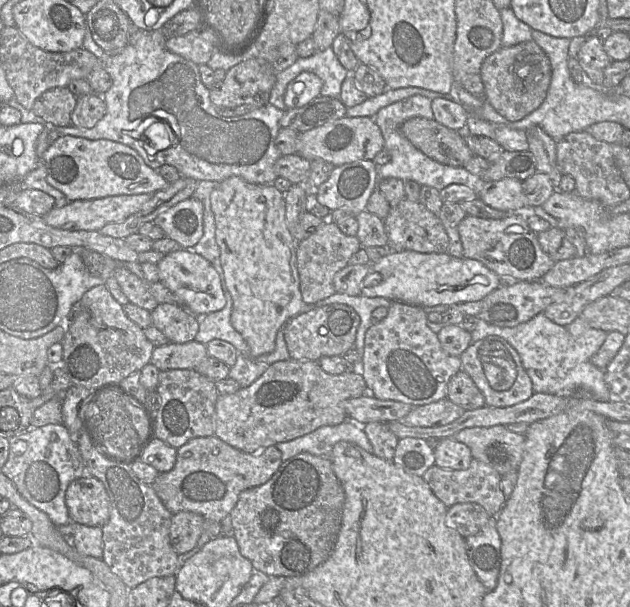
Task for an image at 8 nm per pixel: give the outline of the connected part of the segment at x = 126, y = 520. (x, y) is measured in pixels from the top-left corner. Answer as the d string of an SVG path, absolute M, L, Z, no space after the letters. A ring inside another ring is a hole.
M81 432L77 436L77 443L86 465L86 475L103 483L110 501L109 519L102 526L102 560L130 589L152 577L176 575L180 563L169 538L173 514L164 506L152 486L134 474L131 465L104 458L94 448L87 433Z

